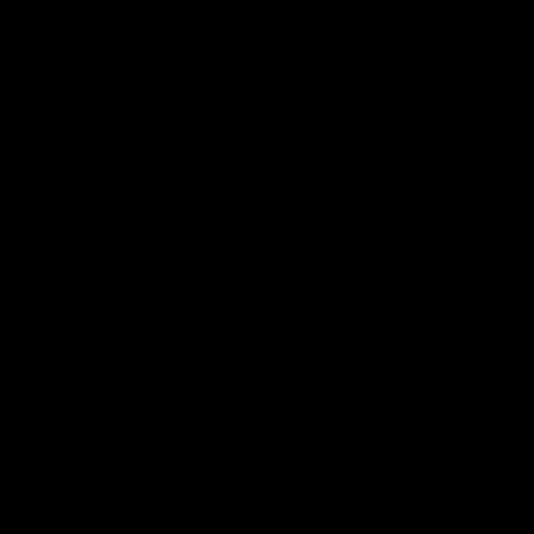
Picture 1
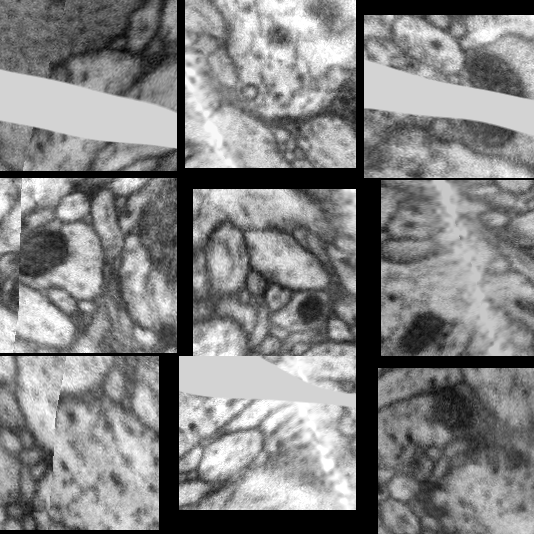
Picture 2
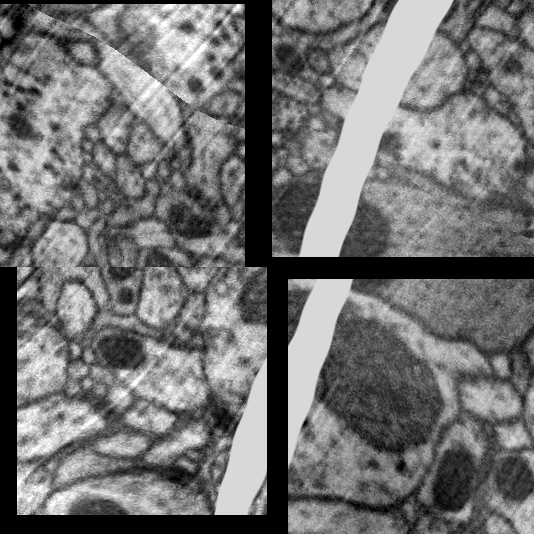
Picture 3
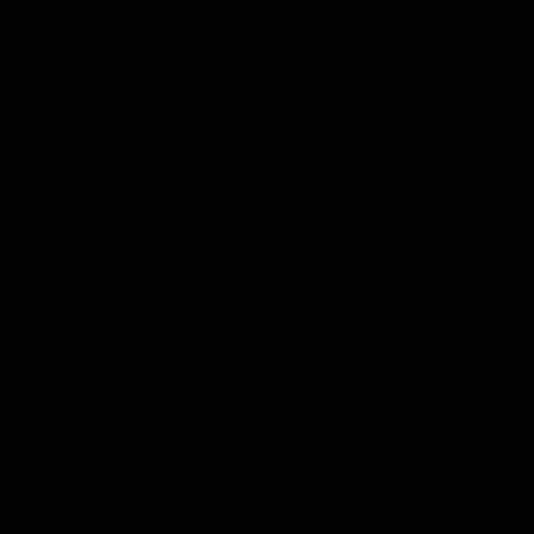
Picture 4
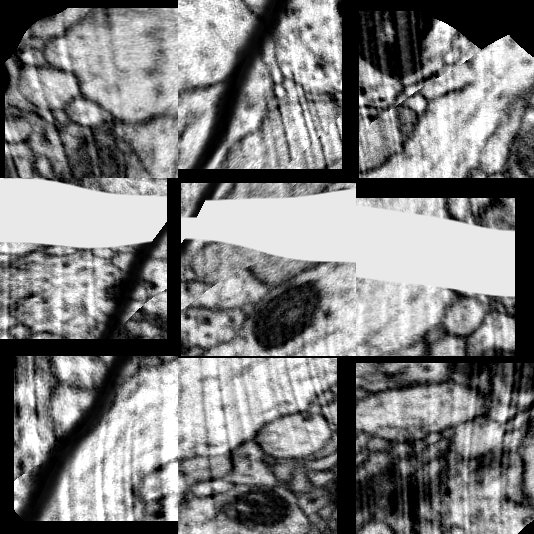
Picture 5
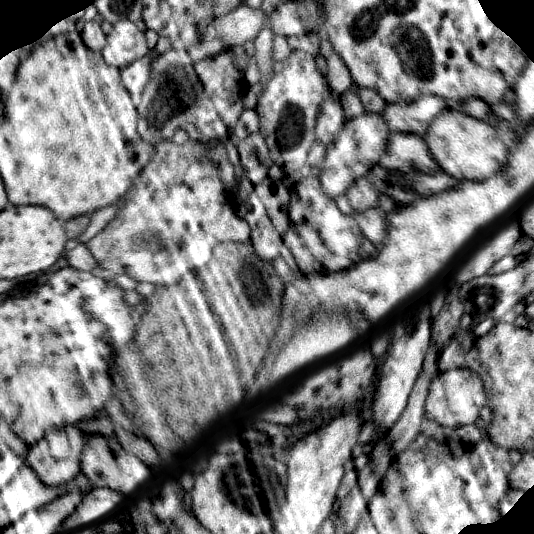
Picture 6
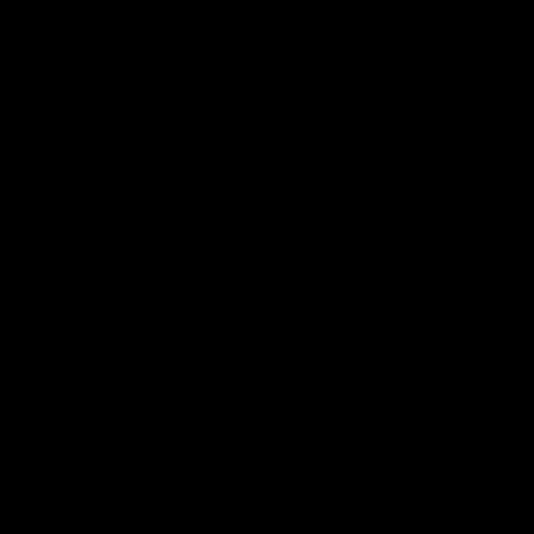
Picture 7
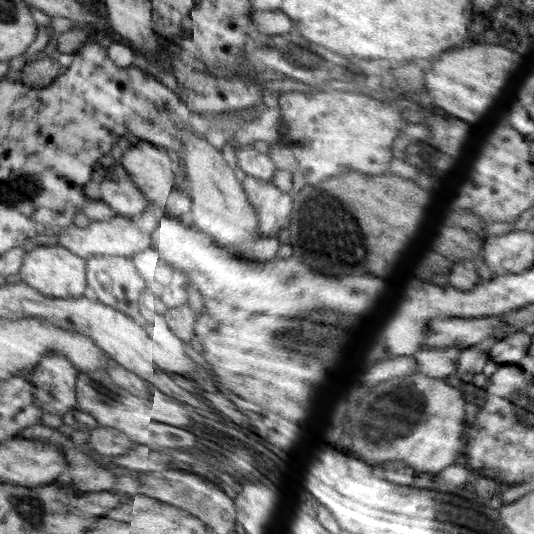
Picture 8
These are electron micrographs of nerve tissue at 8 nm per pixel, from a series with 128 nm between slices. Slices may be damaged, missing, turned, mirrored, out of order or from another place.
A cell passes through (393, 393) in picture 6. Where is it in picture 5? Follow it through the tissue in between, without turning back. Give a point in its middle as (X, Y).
(294, 436)

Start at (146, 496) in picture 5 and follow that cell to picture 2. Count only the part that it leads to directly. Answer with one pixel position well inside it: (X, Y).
(280, 258)

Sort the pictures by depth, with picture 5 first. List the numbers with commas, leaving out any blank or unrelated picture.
5, 6, 2, 8, 3

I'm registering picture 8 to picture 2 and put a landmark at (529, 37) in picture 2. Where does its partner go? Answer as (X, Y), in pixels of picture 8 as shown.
(358, 179)

